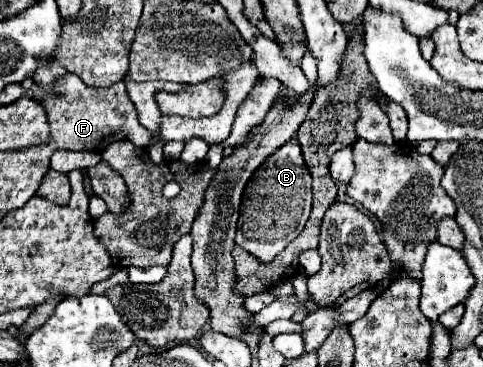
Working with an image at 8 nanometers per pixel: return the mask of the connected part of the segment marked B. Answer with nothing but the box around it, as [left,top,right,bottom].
[235,137,311,263]

